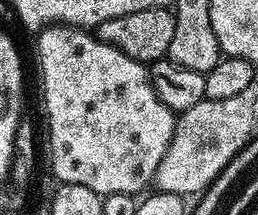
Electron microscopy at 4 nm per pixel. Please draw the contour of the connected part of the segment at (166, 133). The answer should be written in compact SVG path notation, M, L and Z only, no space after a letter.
M49 24L35 35L36 58L40 61L40 78L44 81L44 106L48 109L48 150L52 153L52 174L57 178L57 183L66 186L85 186L101 196L106 194L131 194L139 195L139 190L147 191L148 184L155 179L156 169L167 146L171 142L172 133L175 130L177 115L154 92L150 81L150 70L147 65L130 56L126 56L118 48L114 48L108 42L102 42L95 33L84 28L77 28L67 24Z

